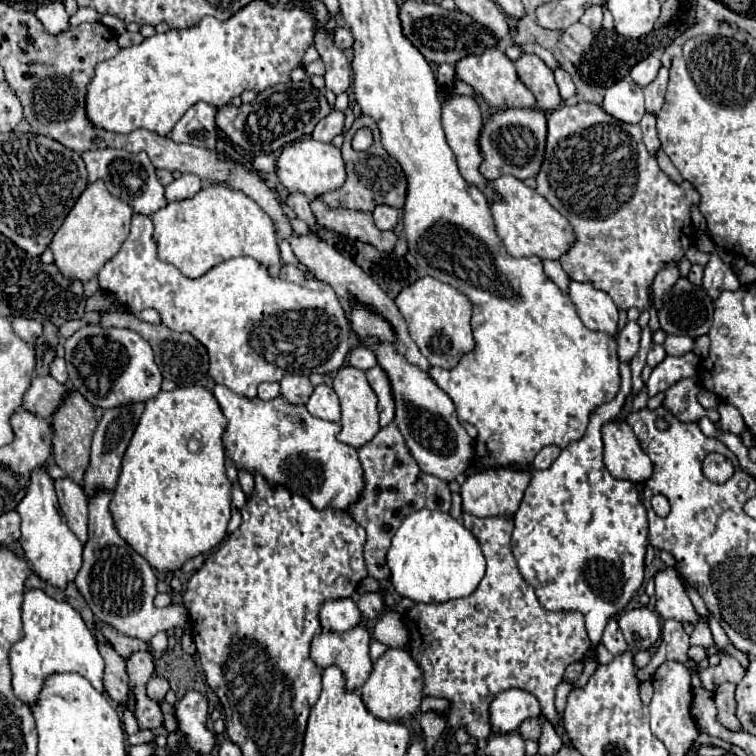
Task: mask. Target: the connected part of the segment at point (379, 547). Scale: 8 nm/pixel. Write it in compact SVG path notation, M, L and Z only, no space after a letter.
M394 423L386 425L378 431L378 435L358 449L360 463L364 469L366 489L364 495L356 505L350 507L350 517L366 529L366 547L364 547L364 559L368 575L374 579L386 579L390 577L390 569L386 565L386 553L392 541L392 535L398 531L400 523L412 513L420 511L424 507L448 511L450 509L450 489L448 483L420 471L416 459L408 451L404 437L400 435L398 427Z

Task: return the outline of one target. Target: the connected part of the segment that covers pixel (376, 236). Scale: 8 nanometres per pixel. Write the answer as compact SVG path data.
M320 199L310 201L312 213L316 215L318 225L332 229L350 239L360 239L364 243L374 245L378 251L392 251L396 245L396 235L392 231L380 231L372 215L366 211L350 211L350 209L332 209Z

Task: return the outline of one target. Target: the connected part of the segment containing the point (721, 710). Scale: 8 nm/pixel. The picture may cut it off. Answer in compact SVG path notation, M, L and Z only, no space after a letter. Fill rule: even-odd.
M722 683L714 691L714 701L716 701L716 707L718 707L718 721L732 731L740 731L740 723L734 715L734 709L736 709L734 689L736 689L734 683Z

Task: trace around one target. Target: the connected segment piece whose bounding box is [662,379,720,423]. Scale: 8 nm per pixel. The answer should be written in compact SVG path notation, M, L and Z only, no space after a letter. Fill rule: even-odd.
M680 379L676 381L668 391L666 391L666 399L664 399L664 407L670 409L680 421L698 421L700 417L710 417L714 423L720 421L718 411L706 411L696 395L700 391L698 381L694 379Z

